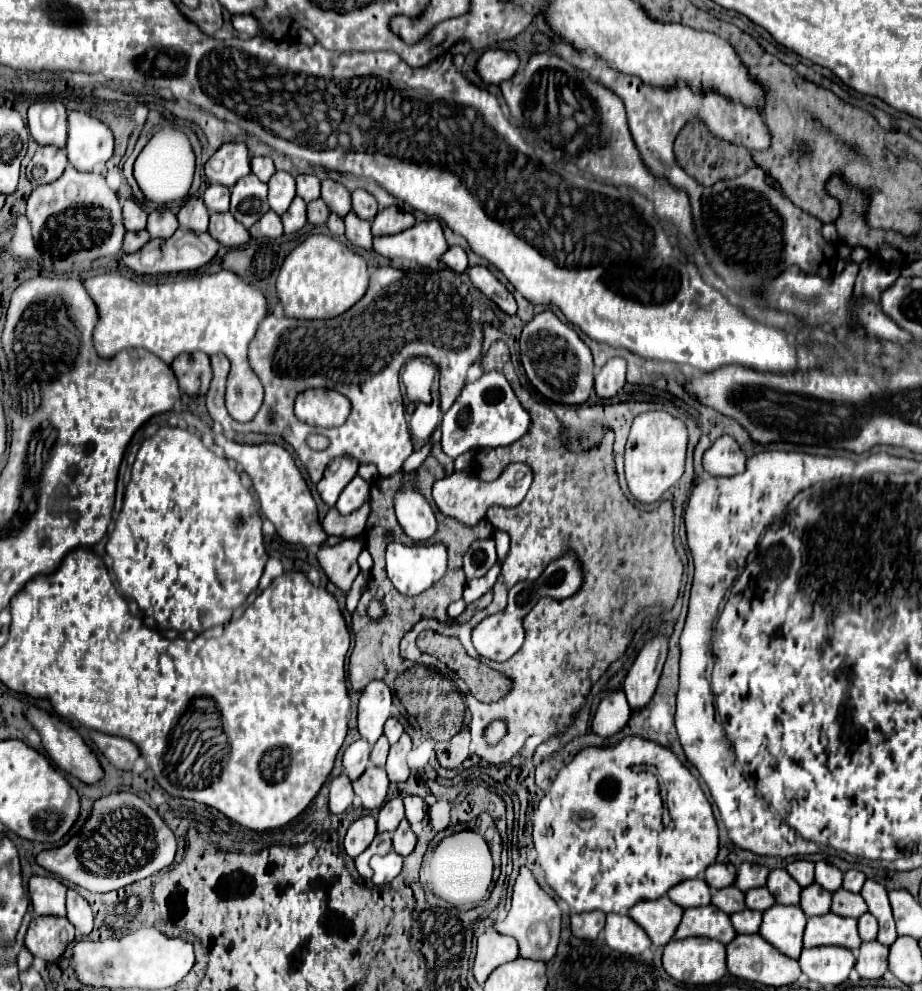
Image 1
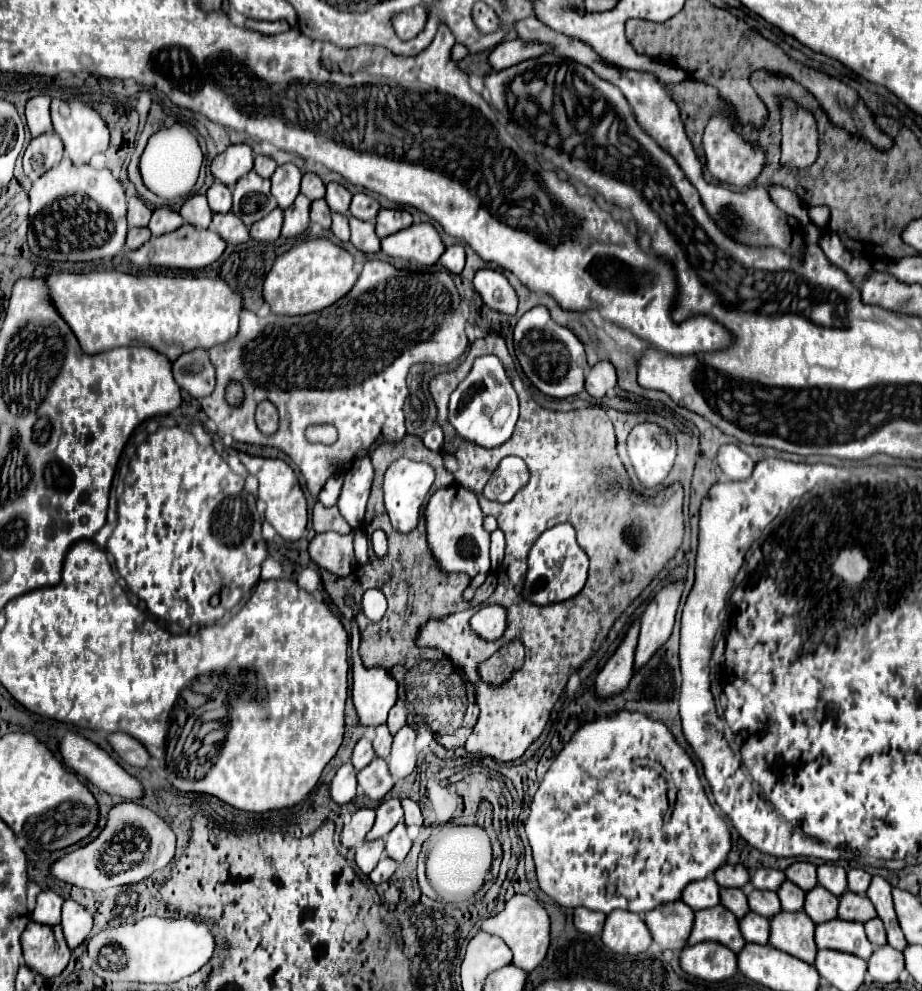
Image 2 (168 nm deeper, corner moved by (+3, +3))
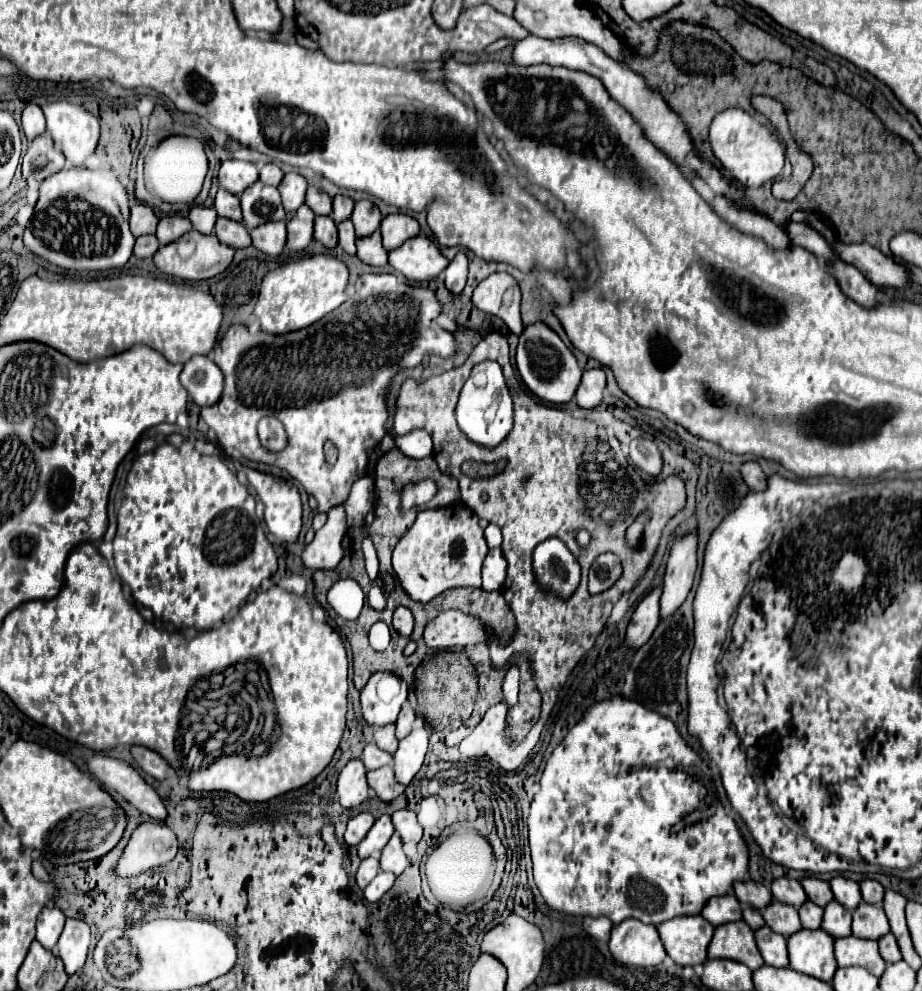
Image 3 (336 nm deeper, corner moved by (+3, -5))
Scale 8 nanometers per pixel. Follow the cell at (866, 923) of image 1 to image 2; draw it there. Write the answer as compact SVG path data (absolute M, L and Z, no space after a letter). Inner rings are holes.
M873 919L869 923L865 923L865 931L867 931L867 939L875 945L875 947L883 947L887 945L887 933L885 933L885 927L881 923L881 919Z

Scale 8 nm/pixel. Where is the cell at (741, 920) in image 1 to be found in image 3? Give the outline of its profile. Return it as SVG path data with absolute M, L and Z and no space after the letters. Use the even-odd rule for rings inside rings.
M769 927L755 929L757 947L761 951L761 957L771 967L789 967L787 951L785 951L785 937L777 935Z

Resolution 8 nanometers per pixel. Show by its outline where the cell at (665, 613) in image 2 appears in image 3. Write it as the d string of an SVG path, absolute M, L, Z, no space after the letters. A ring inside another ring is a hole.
M697 533L677 539L671 547L667 561L663 595L659 603L659 619L673 617L673 611L681 607L693 585L693 575L697 569Z

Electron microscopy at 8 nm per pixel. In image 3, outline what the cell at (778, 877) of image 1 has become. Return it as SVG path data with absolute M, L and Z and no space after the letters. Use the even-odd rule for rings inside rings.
M805 901L799 907L799 919L801 919L801 925L805 929L819 929L821 917L823 917L823 909L811 901Z

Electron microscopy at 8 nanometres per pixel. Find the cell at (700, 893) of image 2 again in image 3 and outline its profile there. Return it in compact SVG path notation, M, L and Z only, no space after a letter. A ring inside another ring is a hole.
M733 893L719 895L717 899L709 899L709 903L705 903L705 907L701 909L701 917L717 927L721 923L741 919L741 907Z

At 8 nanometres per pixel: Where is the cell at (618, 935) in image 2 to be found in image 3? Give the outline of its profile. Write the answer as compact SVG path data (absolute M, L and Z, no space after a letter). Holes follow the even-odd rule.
M625 919L625 923L613 925L609 951L619 963L651 967L665 959L663 943L655 925L645 925L637 919Z

